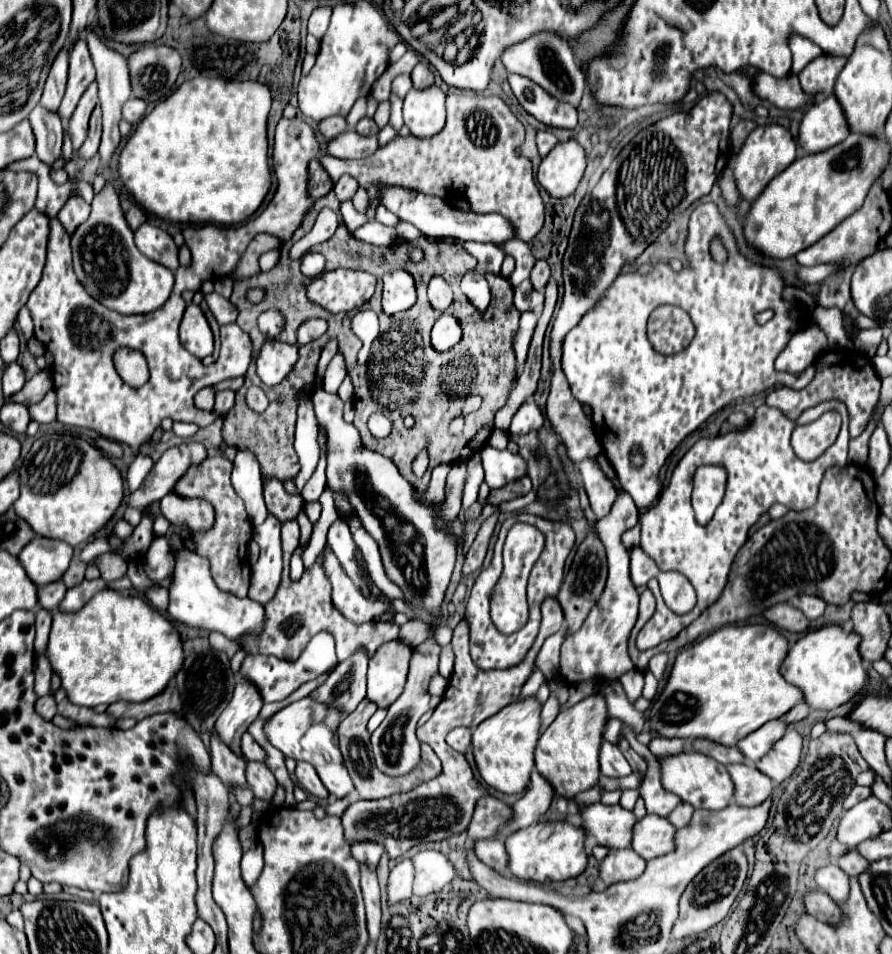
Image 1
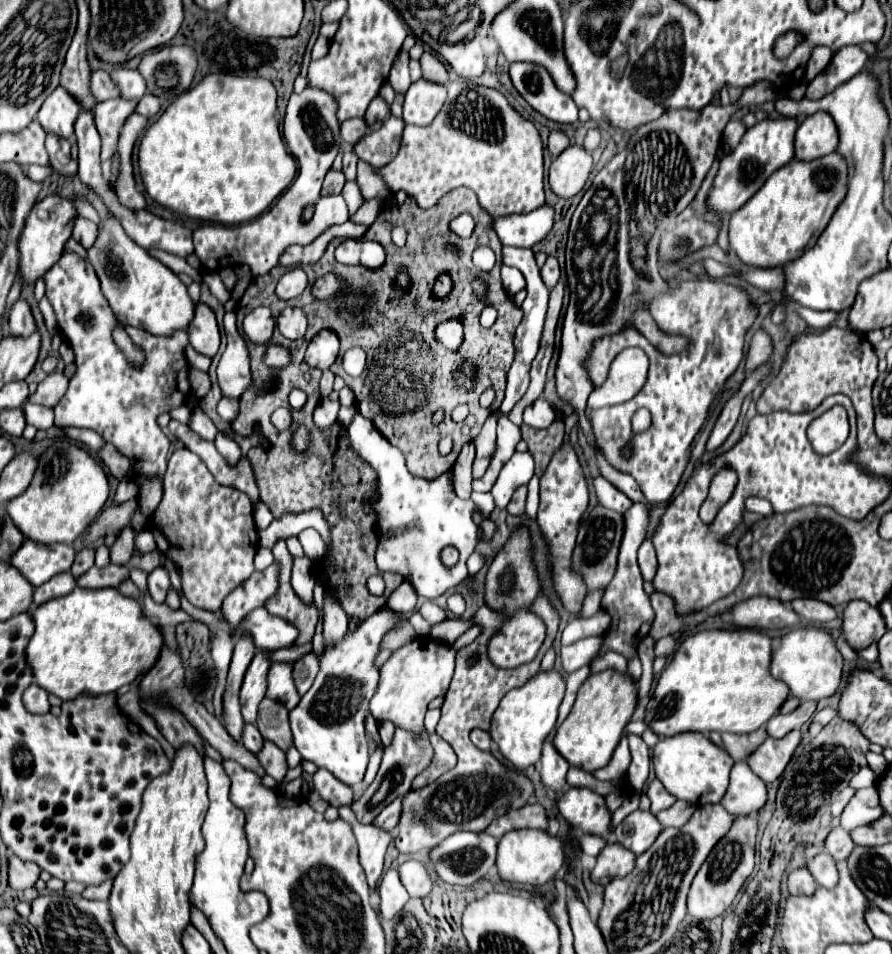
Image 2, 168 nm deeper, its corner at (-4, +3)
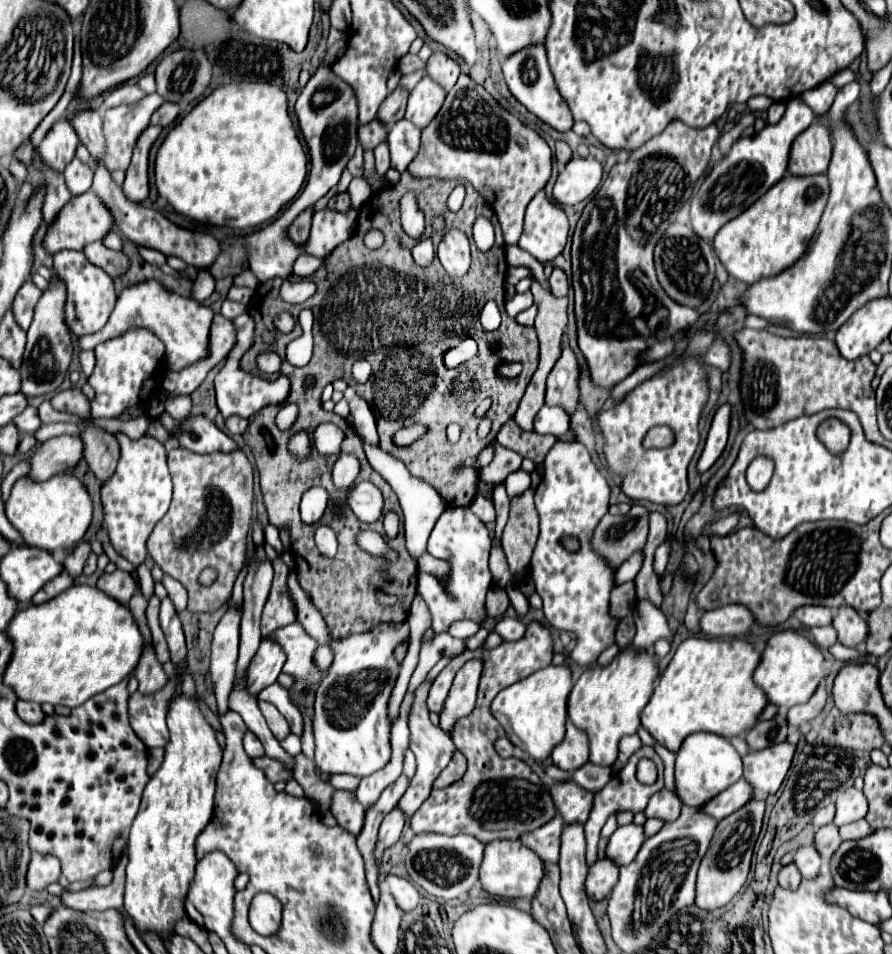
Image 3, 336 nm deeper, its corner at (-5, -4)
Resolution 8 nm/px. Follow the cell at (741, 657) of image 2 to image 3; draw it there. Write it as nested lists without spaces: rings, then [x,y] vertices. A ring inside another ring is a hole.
[[[690,637],[682,641],[642,711],[642,725],[670,751],[678,751],[682,741],[698,731],[728,739],[750,731],[768,705],[766,693],[754,683],[754,669],[760,659],[762,653],[752,643],[736,637]]]

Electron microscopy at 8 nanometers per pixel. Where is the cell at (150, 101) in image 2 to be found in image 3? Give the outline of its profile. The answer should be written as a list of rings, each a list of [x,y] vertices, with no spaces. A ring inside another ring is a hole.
[[[162,103],[162,105],[154,111],[150,123],[152,123],[152,125],[160,125],[160,127],[168,127],[168,125],[174,123],[174,119],[178,117],[178,113],[180,113],[180,107],[178,107],[178,105],[174,105],[174,103]]]

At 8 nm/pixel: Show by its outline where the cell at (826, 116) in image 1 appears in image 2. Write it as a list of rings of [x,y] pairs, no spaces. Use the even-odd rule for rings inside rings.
[[[825,112],[807,116],[795,134],[795,158],[809,162],[837,150],[839,134],[833,118]]]

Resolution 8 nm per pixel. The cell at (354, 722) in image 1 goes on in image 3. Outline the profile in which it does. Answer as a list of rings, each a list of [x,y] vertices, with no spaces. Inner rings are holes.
[[[454,751],[450,765],[438,775],[438,779],[434,781],[432,787],[434,787],[434,789],[442,789],[442,787],[446,787],[446,785],[458,781],[458,779],[464,775],[464,771],[466,771],[466,757],[464,757],[460,751]]]

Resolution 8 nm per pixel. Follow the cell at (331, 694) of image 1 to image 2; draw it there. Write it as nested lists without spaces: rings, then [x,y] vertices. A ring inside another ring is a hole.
[[[305,654],[293,666],[293,680],[299,690],[309,690],[319,672],[319,660],[313,654]]]

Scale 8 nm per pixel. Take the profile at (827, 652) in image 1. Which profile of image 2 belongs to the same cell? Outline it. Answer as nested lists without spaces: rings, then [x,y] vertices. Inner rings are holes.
[[[795,628],[781,636],[779,646],[773,650],[771,676],[785,682],[793,696],[799,700],[823,700],[837,692],[841,684],[843,656],[835,648],[833,638],[817,628]]]

